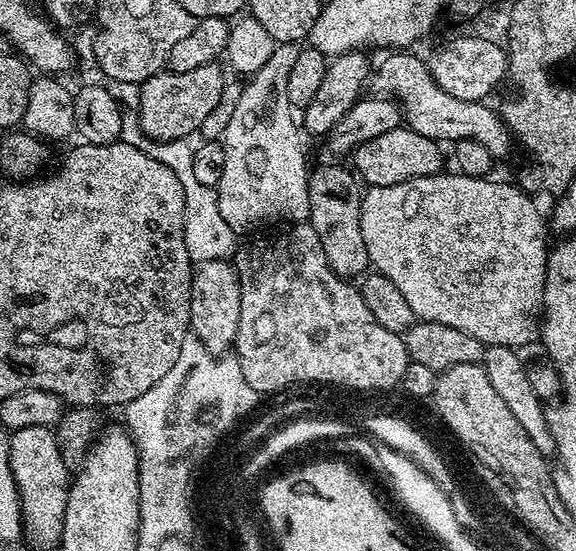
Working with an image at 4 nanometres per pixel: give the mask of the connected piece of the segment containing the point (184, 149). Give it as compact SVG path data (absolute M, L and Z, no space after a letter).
M136 107L123 108L121 114L121 140L129 146L137 146L145 154L149 154L157 162L169 166L173 174L177 174L177 182L181 182L183 191L183 229L185 230L185 246L189 250L192 261L201 260L227 260L237 247L237 234L221 218L219 209L219 198L216 189L209 186L201 186L193 175L193 154L195 148L187 145L186 139L182 140L150 140L141 129L139 129L139 112Z

